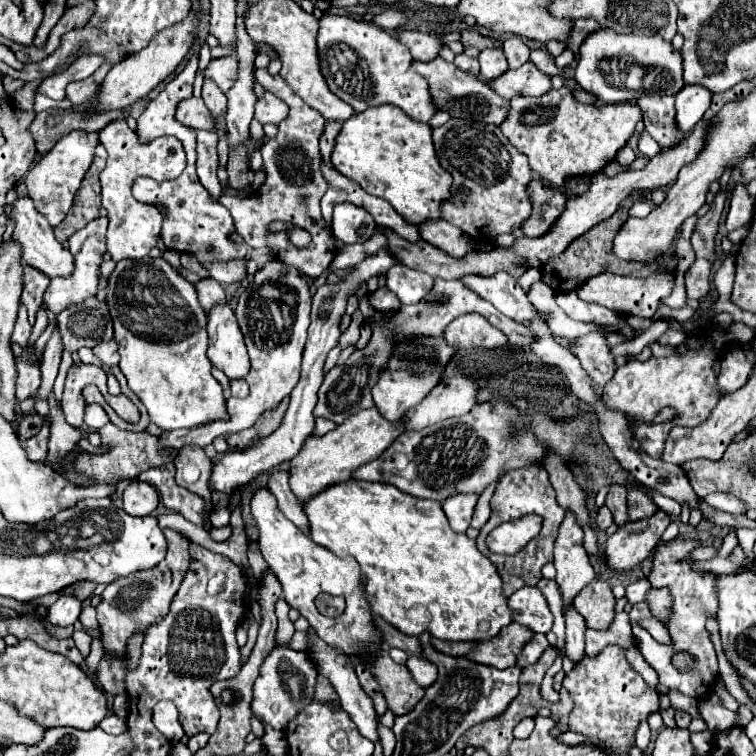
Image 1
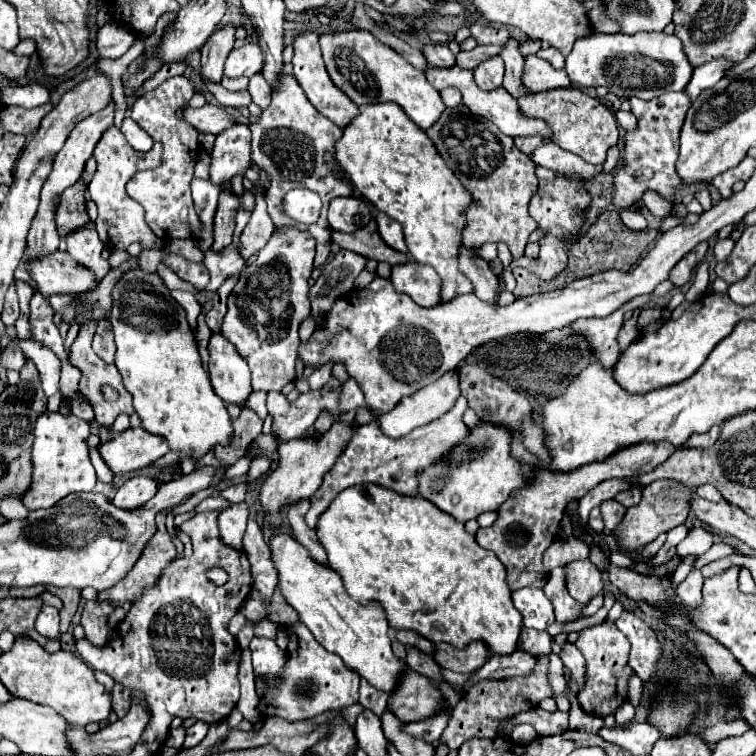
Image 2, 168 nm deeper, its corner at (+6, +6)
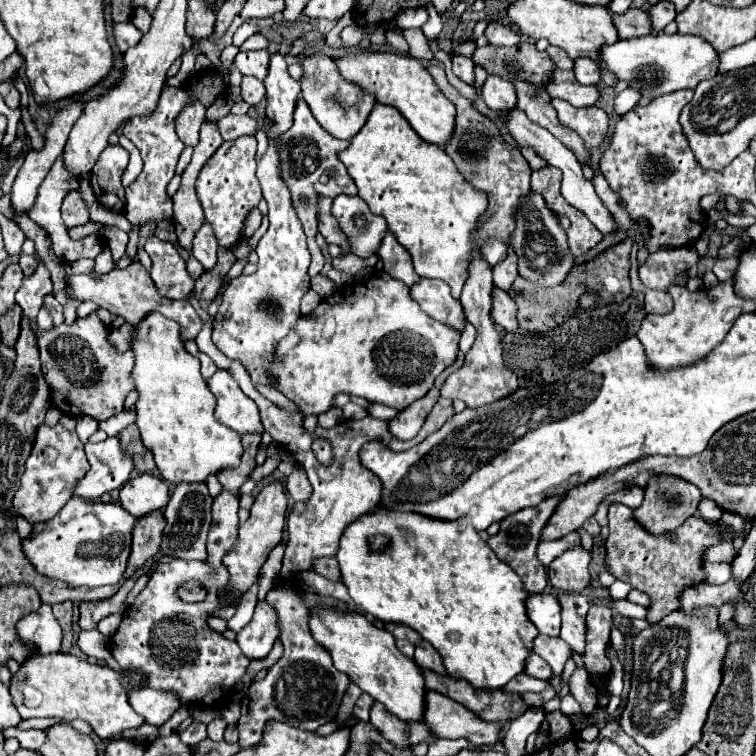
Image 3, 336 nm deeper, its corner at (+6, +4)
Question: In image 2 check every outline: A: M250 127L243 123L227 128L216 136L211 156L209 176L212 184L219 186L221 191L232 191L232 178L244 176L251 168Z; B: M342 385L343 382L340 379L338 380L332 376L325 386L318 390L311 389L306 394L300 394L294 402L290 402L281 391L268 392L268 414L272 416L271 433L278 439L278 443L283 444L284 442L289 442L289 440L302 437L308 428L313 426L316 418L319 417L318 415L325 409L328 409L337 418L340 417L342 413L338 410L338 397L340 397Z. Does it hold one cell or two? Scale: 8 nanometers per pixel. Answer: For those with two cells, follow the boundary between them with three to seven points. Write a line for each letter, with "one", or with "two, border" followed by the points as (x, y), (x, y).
A: one
B: one

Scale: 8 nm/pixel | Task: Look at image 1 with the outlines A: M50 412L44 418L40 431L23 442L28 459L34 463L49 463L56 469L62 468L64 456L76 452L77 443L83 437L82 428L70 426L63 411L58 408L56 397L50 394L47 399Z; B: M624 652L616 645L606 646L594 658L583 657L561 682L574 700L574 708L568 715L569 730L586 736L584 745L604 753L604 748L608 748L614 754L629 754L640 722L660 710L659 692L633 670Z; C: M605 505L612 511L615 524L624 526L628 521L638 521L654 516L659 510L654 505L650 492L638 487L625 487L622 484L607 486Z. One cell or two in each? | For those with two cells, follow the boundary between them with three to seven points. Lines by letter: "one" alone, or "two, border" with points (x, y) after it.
A: two, border (47, 417), (50, 423), (49, 437), (46, 445), (46, 461)
B: one
C: two, border (627, 488), (625, 503), (629, 520)

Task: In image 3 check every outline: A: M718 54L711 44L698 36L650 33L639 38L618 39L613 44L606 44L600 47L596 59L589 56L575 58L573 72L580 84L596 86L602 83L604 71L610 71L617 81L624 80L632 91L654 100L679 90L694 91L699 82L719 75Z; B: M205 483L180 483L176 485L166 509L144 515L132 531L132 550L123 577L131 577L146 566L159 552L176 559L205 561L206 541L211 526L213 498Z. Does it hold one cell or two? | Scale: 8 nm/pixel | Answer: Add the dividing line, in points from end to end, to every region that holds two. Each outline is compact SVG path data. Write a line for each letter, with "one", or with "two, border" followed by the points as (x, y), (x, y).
A: one
B: two, border (164, 509), (163, 515), (166, 523), (161, 536), (161, 551)

